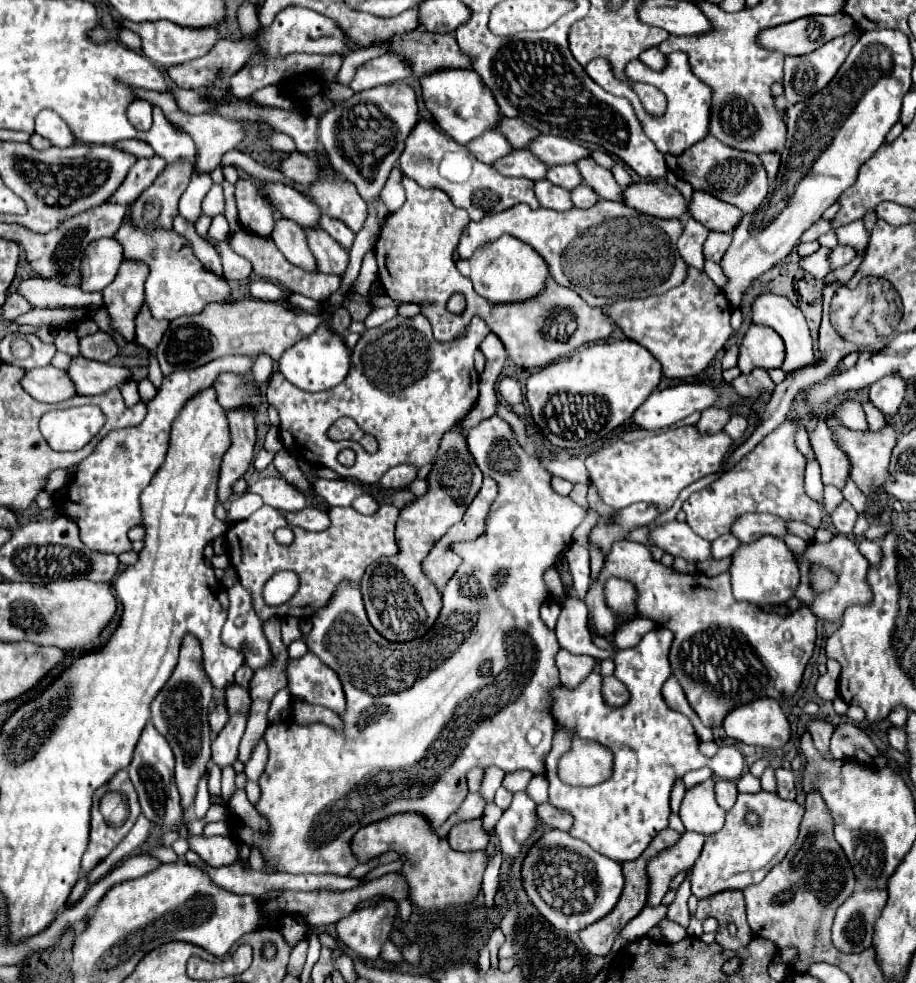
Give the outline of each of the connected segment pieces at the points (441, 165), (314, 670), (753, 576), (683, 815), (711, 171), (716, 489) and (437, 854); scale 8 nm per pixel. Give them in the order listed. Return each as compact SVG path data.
M424 119L418 121L418 127L414 127L412 135L408 137L406 149L400 157L400 169L420 187L436 187L446 191L454 201L454 205L466 209L470 213L470 219L474 221L486 215L506 211L518 203L526 203L532 209L538 207L536 195L532 191L532 181L510 179L492 171L490 165L484 165L478 159L474 159L464 145L456 143L454 139L448 139L448 135L434 129L434 125L426 123Z
M312 651L300 659L288 659L284 671L288 677L288 689L296 699L328 707L338 715L346 711L346 695L340 677Z
M760 537L756 543L740 545L732 555L732 591L738 601L748 601L756 607L760 605L784 605L794 597L800 585L800 571L794 553L778 537Z
M708 779L686 791L680 807L680 819L686 831L696 831L702 835L712 835L724 827L724 809L718 807L714 799L714 781Z
M708 135L680 155L668 153L666 165L678 179L688 181L694 189L708 191L716 199L738 207L742 213L752 213L768 193L768 179L760 159L754 153L744 153L720 143L714 135Z
M784 421L770 435L766 435L752 453L744 455L738 465L684 501L682 509L686 513L686 523L698 537L714 541L720 535L730 533L734 521L744 513L772 513L786 521L802 521L814 529L820 527L822 507L812 501L804 489L806 457L796 447L798 425L800 423Z
M404 813L394 815L388 819L382 819L380 823L372 823L368 827L362 827L356 833L356 839L352 841L352 849L356 855L360 855L360 863L390 851L400 853L402 861L408 861L404 865L402 873L410 881L410 901L416 903L424 911L434 909L446 909L448 905L464 907L466 903L472 903L480 891L482 885L482 873L488 861L488 855L484 851L476 853L462 853L454 851L446 839L440 839L424 819L416 813Z

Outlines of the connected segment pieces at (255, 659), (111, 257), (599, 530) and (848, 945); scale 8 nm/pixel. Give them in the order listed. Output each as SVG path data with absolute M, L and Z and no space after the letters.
M238 583L228 589L230 613L222 629L222 641L228 647L242 649L246 653L246 665L250 669L262 669L274 661L270 645L262 633L262 621L252 609L250 593Z
M102 237L92 241L84 249L82 257L82 283L80 289L84 291L102 291L118 273L118 267L124 259L124 251L114 237Z
M634 503L630 507L616 511L612 515L612 519L608 519L608 521L604 517L600 517L598 525L592 527L592 531L588 535L588 543L592 543L594 547L600 547L600 551L604 555L608 555L610 547L614 543L626 539L634 527L650 525L656 517L658 517L656 507L652 507L648 503Z
M856 889L836 911L832 943L842 953L862 953L872 945L874 921L888 899L886 891Z

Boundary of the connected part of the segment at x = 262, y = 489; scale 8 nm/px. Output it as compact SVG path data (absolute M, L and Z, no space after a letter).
M268 477L260 479L254 485L246 489L248 493L258 493L266 505L274 509L284 509L284 511L300 511L306 507L306 499L292 483L286 483L284 477Z

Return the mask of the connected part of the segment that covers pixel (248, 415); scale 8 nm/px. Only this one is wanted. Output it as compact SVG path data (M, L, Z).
M240 407L226 411L226 419L232 431L232 447L224 455L218 483L218 501L226 503L232 495L232 485L236 479L244 477L252 463L254 435L256 435L256 415L252 407Z

